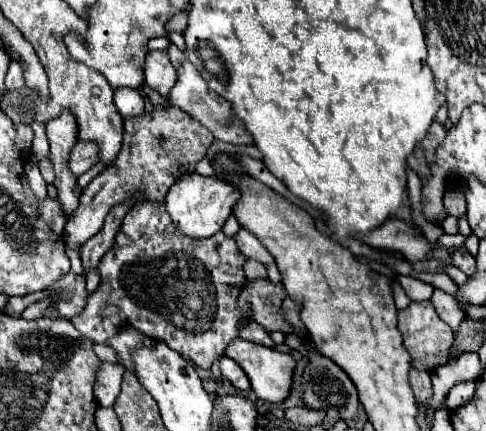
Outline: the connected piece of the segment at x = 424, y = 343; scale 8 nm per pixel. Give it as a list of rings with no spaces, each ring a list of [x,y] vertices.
[[[432,301],[410,303],[408,309],[398,311],[398,329],[404,337],[404,347],[412,357],[412,367],[420,371],[434,371],[436,367],[446,365],[450,347],[454,343],[452,329],[438,317]]]

